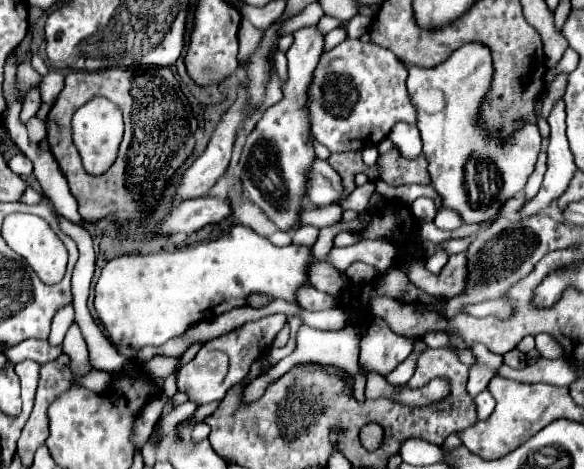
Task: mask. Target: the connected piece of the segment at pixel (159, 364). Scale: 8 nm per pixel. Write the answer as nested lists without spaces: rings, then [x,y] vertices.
[[[155,356],[153,360],[149,360],[149,362],[145,362],[143,364],[143,368],[145,368],[145,372],[151,376],[151,378],[165,378],[167,374],[171,374],[173,370],[175,370],[175,366],[177,366],[177,358],[169,358],[169,356]]]

